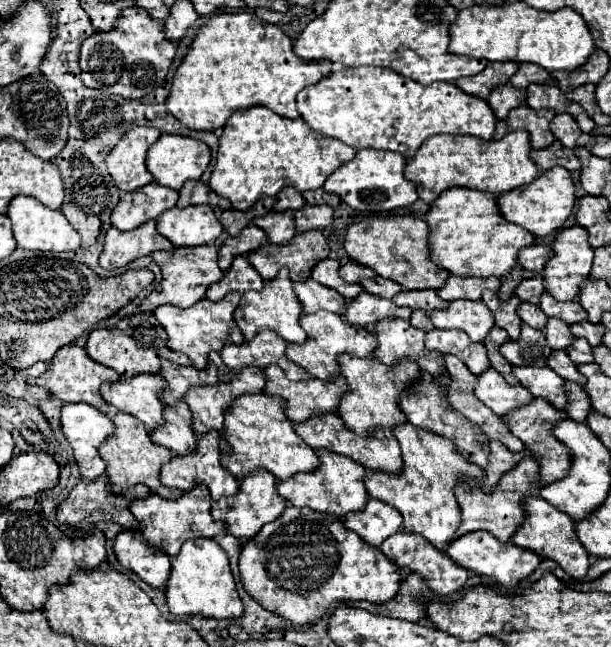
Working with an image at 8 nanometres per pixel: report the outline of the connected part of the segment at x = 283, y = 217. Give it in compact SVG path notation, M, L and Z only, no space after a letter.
M270 211L262 217L256 217L254 225L264 229L264 233L268 235L268 241L276 243L276 245L288 243L288 239L292 239L296 233L292 211L282 211L282 213Z

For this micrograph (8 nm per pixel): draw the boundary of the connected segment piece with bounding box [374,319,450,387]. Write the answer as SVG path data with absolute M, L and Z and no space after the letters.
M380 319L376 323L376 353L374 357L386 365L394 365L400 357L410 357L422 371L428 371L440 385L450 383L448 371L444 371L444 357L438 351L424 347L424 331L410 325L404 319Z

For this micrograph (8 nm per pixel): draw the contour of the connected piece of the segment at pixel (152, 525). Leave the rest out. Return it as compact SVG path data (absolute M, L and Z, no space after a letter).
M196 485L188 493L184 493L180 499L174 499L174 501L166 501L158 495L148 495L146 499L136 499L130 503L130 511L138 519L140 531L150 545L164 551L170 557L176 557L186 539L214 537L216 533L220 533L224 529L224 523L212 519L210 505L212 505L212 499L208 495L208 487Z

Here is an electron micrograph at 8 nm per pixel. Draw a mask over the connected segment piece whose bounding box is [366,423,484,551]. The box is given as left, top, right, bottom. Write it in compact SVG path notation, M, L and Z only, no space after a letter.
M412 423L396 427L394 437L398 439L402 449L402 471L396 475L384 471L368 471L366 489L370 497L396 507L402 513L404 531L418 533L428 539L436 549L444 551L460 523L460 507L454 499L452 487L462 473L468 477L482 477L484 471L474 463L468 463L468 459L464 459L464 455L456 451L456 445L450 439L444 439L442 435L432 435L432 431L424 431L420 427L412 427Z

